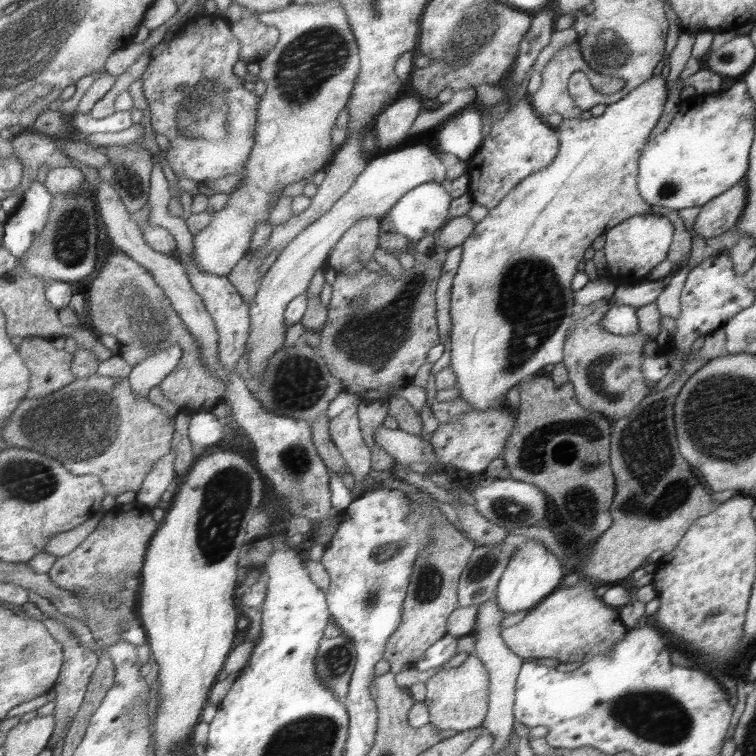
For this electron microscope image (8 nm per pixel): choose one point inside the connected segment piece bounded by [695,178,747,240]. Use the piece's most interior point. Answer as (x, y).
(719, 215)

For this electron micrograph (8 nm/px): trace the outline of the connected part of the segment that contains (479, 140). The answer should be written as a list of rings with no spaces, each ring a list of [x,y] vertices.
[[[473,108],[455,114],[451,120],[435,130],[439,140],[439,152],[455,154],[459,160],[473,160],[483,148],[483,118]]]

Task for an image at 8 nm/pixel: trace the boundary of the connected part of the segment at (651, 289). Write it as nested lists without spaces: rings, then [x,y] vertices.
[[[641,280],[641,282],[635,282],[631,286],[627,284],[617,284],[617,290],[615,290],[615,302],[621,304],[621,306],[629,306],[629,308],[641,308],[641,306],[647,306],[651,302],[657,300],[657,296],[665,290],[667,286],[663,284],[663,280]]]

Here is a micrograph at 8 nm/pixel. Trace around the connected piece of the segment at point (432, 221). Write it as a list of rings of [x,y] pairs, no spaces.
[[[429,182],[405,194],[403,200],[393,206],[389,216],[397,226],[397,232],[417,244],[449,222],[447,214],[453,200],[455,198],[441,182]]]

